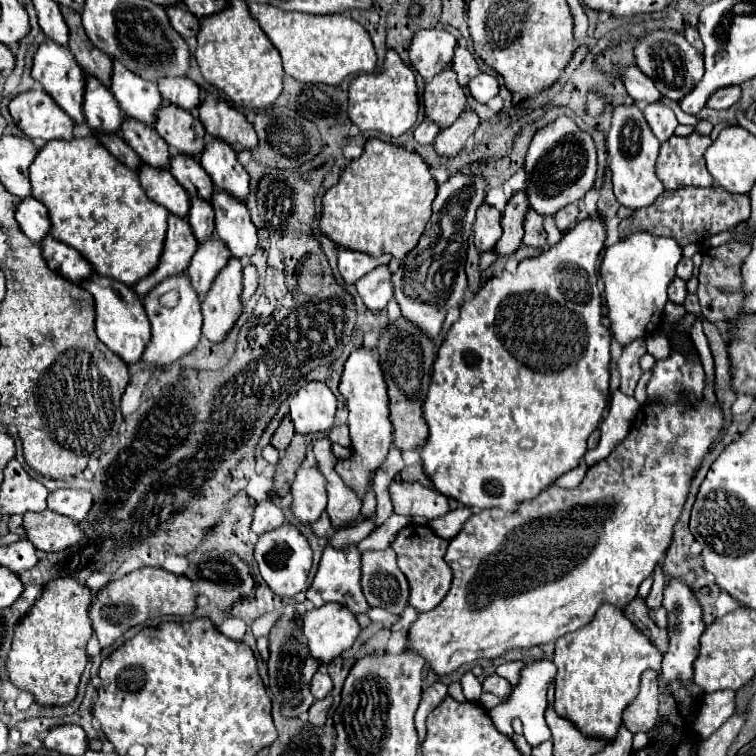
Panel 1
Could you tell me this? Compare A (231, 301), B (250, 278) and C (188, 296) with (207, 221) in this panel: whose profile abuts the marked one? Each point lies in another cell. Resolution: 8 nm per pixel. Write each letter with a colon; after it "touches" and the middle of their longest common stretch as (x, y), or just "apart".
A: apart
B: apart
C: apart

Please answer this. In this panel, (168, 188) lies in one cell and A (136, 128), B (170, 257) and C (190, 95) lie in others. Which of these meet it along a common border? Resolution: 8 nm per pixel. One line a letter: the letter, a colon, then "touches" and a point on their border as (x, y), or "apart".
A: touches (153, 166)
B: touches (177, 215)
C: apart

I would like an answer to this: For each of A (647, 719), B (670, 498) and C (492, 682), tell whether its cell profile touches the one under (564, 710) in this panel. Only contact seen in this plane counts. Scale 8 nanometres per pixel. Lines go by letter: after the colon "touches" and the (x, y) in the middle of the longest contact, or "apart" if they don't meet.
A: touches (638, 692)
B: touches (590, 621)
C: apart

